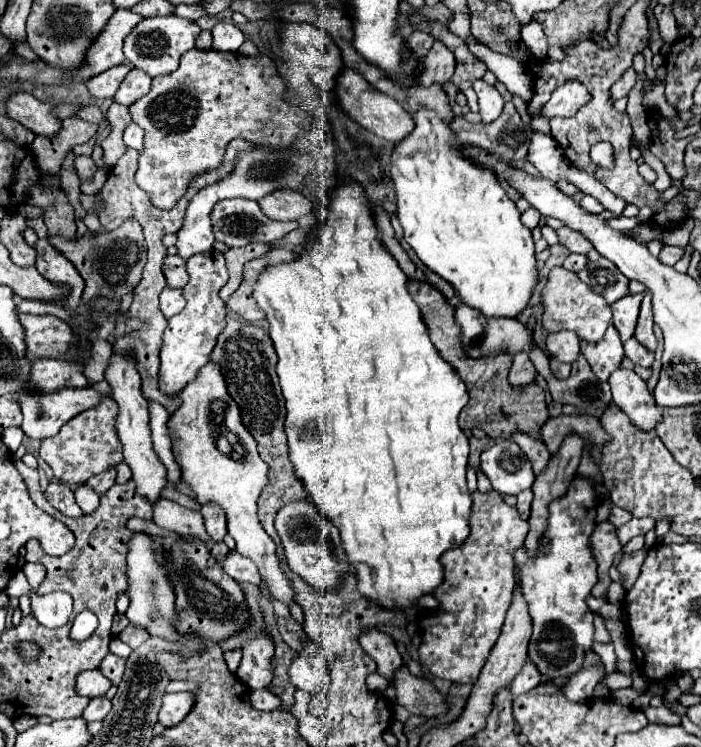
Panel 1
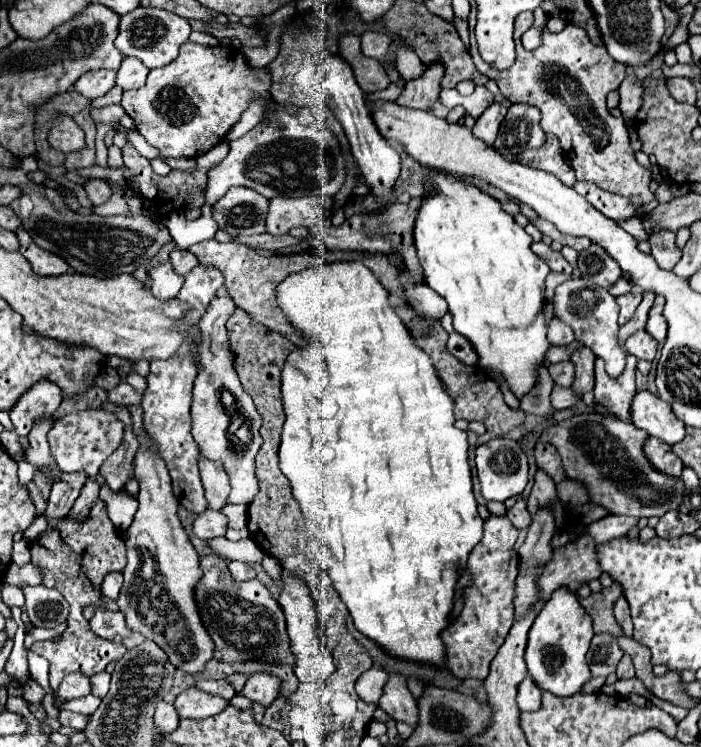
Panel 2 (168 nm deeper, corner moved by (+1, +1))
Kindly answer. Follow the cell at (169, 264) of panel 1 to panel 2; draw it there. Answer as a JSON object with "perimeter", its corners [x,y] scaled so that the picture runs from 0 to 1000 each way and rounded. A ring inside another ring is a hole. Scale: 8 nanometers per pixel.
{"perimeter":[[[250,332],[250,335],[241,340],[241,348],[244,348],[250,364],[258,367],[258,369],[264,369],[267,364],[272,364],[272,361],[284,353],[284,348],[281,348],[275,340],[270,340],[267,335],[258,335],[258,332]]]}

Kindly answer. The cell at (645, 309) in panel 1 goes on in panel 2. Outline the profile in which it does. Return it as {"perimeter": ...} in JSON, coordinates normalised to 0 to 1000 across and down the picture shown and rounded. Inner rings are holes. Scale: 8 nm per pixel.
{"perimeter":[[[937,396],[937,399],[934,399],[934,407],[932,407],[929,418],[926,418],[923,436],[920,436],[920,442],[923,442],[940,461],[949,458],[949,444],[951,444],[949,423],[943,423],[943,418],[946,418],[946,407],[949,407],[949,399],[946,399],[946,396]]]}

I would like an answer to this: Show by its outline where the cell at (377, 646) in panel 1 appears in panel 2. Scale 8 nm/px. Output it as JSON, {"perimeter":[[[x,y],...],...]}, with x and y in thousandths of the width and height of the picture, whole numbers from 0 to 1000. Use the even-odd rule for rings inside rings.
{"perimeter":[[[566,902],[555,905],[549,916],[549,926],[541,937],[541,948],[546,948],[563,967],[578,967],[586,975],[595,975],[595,964],[598,964],[595,937],[583,926],[575,905]]]}

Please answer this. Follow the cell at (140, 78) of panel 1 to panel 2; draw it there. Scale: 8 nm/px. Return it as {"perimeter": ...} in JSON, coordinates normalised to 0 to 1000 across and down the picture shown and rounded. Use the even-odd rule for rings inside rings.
{"perimeter":[[[175,78],[173,83],[173,91],[167,96],[167,115],[173,115],[175,120],[187,120],[187,118],[201,118],[207,115],[207,107],[210,107],[210,99],[213,99],[213,91],[195,80],[195,78]]]}

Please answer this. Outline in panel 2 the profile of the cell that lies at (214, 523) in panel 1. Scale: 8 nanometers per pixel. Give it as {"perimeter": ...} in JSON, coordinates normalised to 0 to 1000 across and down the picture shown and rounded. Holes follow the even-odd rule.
{"perimeter":[[[284,610],[284,632],[287,632],[287,645],[292,653],[292,667],[298,672],[298,680],[315,683],[324,675],[324,661],[327,661],[327,637],[318,621]]]}

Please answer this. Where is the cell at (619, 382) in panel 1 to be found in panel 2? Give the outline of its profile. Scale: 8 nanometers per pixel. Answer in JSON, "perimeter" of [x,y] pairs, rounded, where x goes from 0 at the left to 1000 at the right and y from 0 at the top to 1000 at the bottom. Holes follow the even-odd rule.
{"perimeter":[[[926,522],[906,527],[900,565],[957,597],[977,586],[977,565],[960,554],[954,541]]]}

